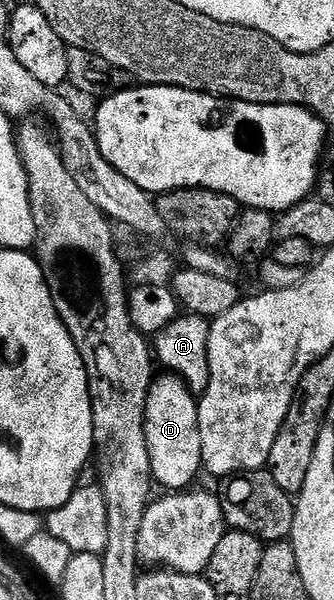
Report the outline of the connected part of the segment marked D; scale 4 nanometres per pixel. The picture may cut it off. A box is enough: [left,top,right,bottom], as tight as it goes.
[145,372,203,492]

